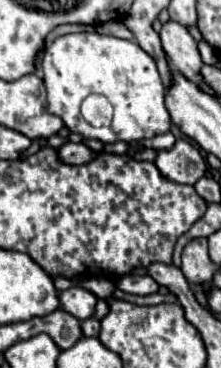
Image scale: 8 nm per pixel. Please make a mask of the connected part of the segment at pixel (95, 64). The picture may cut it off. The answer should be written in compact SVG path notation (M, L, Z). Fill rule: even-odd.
M97 32L63 34L45 48L41 70L47 88L49 112L57 114L71 132L83 134L85 138L97 138L101 142L131 142L153 138L167 132L171 126L169 112L163 104L165 86L159 78L155 60L131 40L103 36ZM91 92L103 94L113 104L115 114L109 126L93 128L81 118L79 104Z

